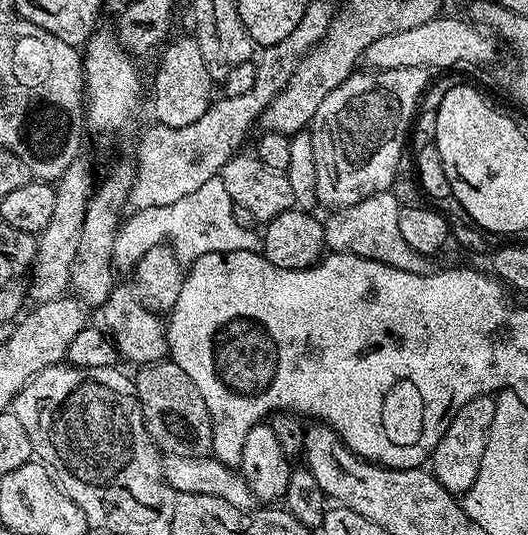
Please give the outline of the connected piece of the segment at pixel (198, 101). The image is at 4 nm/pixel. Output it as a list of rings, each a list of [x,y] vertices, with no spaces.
[[[192,37],[173,39],[171,38],[160,51],[162,56],[158,59],[158,72],[154,75],[153,118],[169,127],[183,127],[204,117],[215,94],[213,91],[214,87],[216,91],[216,83],[210,78],[208,65],[204,65],[204,57],[197,41]]]

